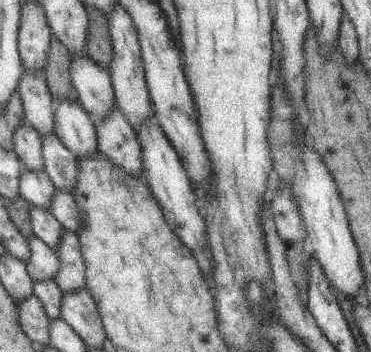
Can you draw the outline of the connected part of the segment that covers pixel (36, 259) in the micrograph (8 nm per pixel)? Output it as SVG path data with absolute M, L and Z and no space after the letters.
M35 235L27 238L29 242L29 257L25 266L29 278L35 281L53 279L59 271L59 260L56 251L50 249Z

